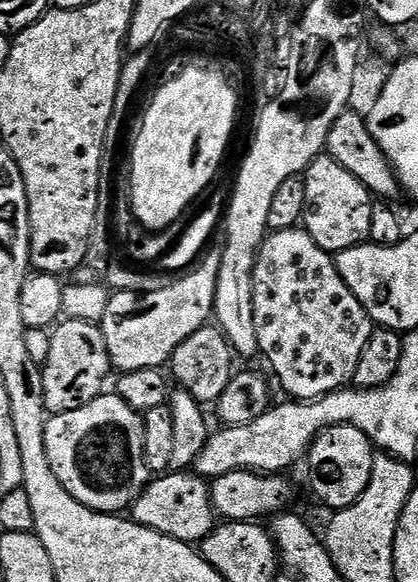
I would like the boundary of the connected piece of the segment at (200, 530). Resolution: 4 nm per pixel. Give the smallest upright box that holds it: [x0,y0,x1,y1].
[129,471,217,545]

